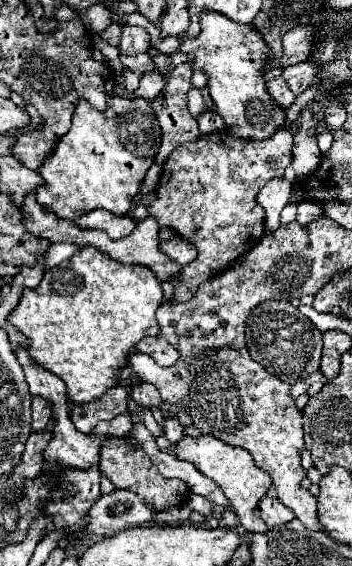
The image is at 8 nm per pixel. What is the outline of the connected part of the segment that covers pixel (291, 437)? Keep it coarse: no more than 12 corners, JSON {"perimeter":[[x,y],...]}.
{"perimeter":[[245,348],[185,368],[129,364],[203,434],[245,448],[277,498],[323,530],[301,488],[291,384]]}

